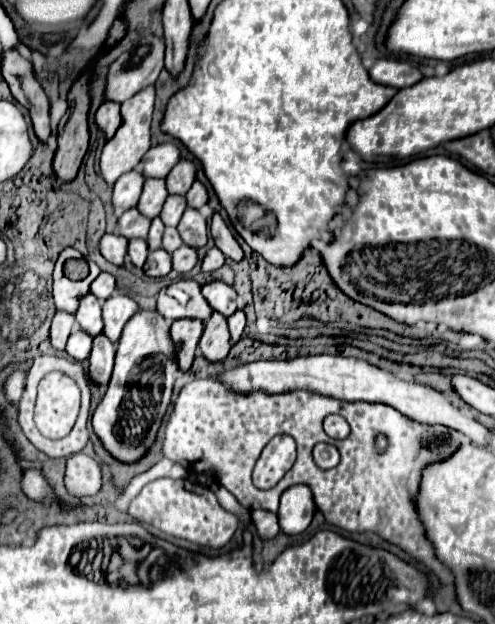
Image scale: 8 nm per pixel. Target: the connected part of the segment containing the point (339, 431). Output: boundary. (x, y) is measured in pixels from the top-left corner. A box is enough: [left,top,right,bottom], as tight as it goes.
[324,416,348,438]

